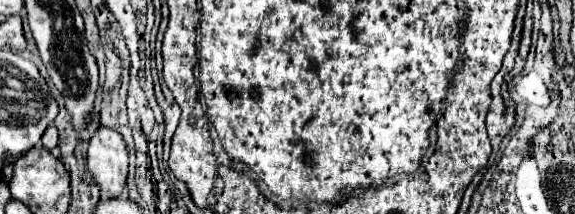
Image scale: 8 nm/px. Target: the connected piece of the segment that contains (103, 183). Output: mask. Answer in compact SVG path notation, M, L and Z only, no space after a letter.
M100 126L88 146L88 168L100 190L120 196L128 176L128 150L120 132Z

